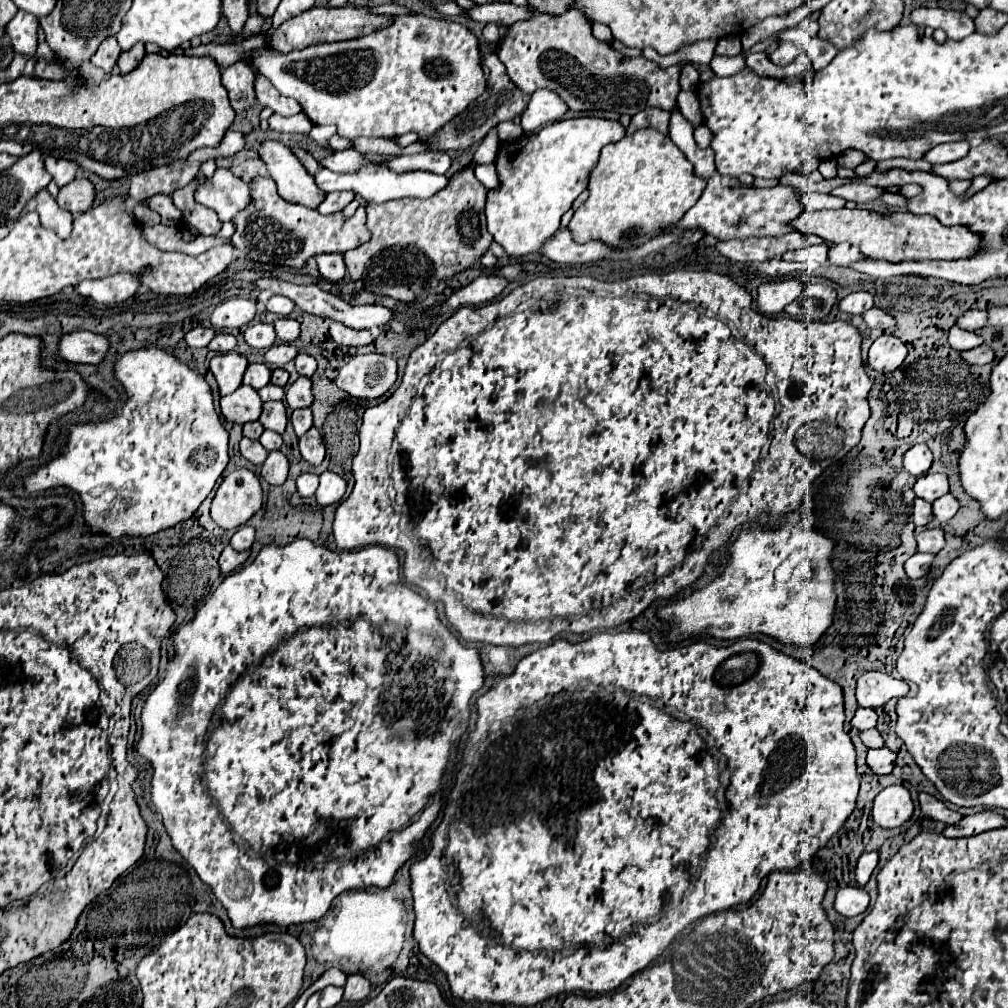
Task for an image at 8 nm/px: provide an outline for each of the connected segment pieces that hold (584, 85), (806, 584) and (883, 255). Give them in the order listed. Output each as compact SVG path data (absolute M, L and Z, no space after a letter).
M576 10L564 12L560 16L538 14L538 16L532 16L532 20L514 22L508 28L508 34L498 50L498 56L500 56L500 62L506 66L510 80L524 94L532 94L538 88L548 88L552 92L556 90L556 94L568 104L570 110L612 110L618 114L628 114L628 116L634 116L642 108L648 108L648 106L672 110L676 106L676 96L680 92L678 64L662 70L658 68L658 64L646 60L644 56L624 58L612 46L598 42L592 36L592 26L588 26L588 20Z
M786 524L780 530L740 532L736 542L730 546L728 562L724 564L718 578L714 578L706 588L694 592L692 596L658 610L658 618L670 622L668 642L672 644L698 634L708 634L720 640L738 640L750 634L768 634L796 646L812 646L830 626L834 612L836 594L830 568L832 548L834 542L830 538L804 524Z
M840 208L840 210L804 210L794 220L796 230L808 236L822 236L830 244L848 242L858 246L860 252L874 260L902 262L902 260L958 260L976 256L982 250L982 236L972 232L968 226L944 226L936 216L916 216L912 212L880 214L860 208Z

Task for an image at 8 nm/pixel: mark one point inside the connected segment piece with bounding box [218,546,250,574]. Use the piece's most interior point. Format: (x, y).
(229, 560)

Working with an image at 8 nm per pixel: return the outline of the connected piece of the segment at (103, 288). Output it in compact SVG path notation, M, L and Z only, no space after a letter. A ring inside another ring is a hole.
M112 274L112 276L104 276L98 280L84 280L82 284L76 286L76 290L86 296L92 298L100 304L112 304L112 302L124 302L130 296L136 294L136 290L140 288L142 276L138 274Z

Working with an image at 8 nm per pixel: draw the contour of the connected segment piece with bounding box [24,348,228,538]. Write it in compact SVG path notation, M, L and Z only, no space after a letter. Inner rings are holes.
M160 348L132 350L116 362L114 370L128 396L122 412L106 422L74 426L62 456L40 468L36 474L26 476L24 484L28 492L70 486L82 498L84 518L92 532L106 532L112 538L124 534L150 536L190 518L198 510L228 464L228 432L214 410L208 382L172 354Z

